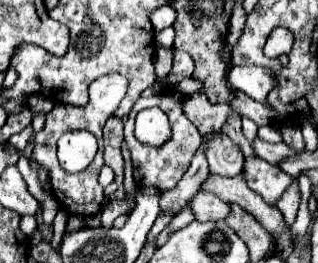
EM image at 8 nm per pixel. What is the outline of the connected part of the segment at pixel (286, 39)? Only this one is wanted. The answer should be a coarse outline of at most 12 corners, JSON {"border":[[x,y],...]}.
{"border":[[277,27],[264,46],[264,54],[277,58],[288,54],[294,38]]}

